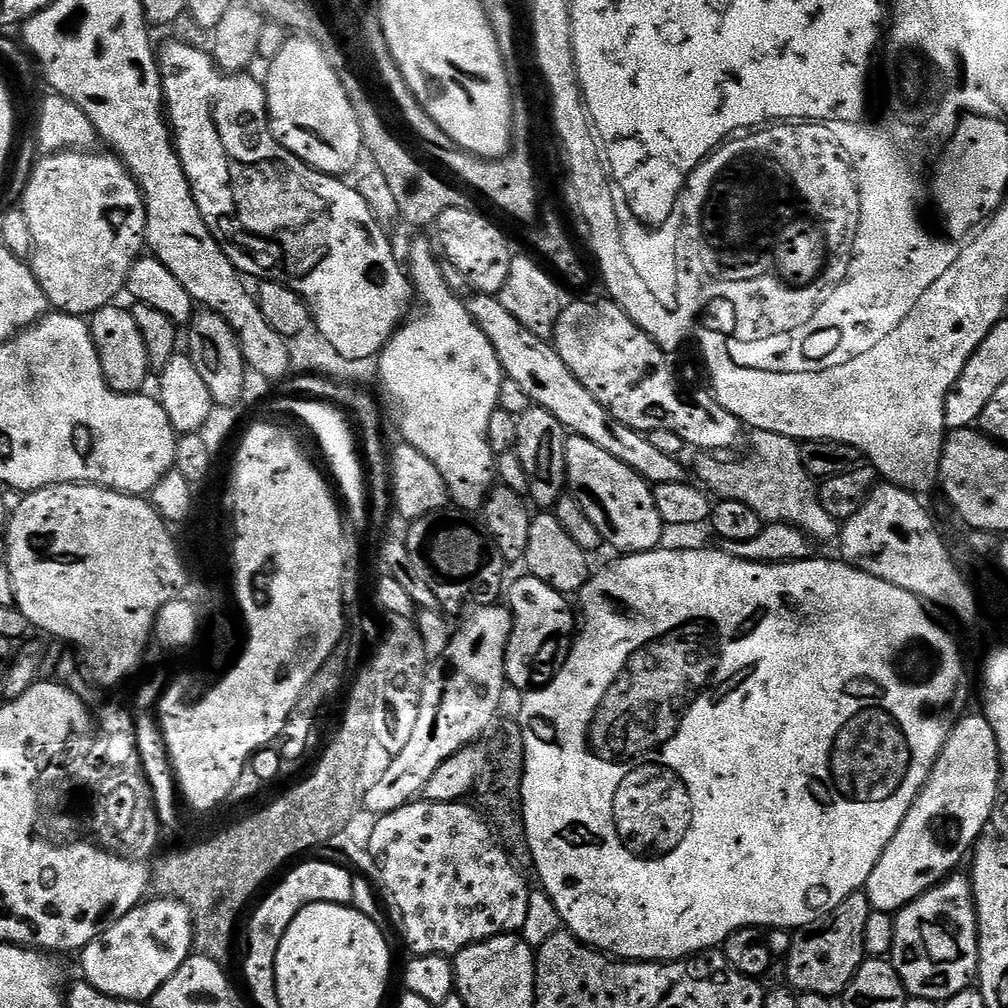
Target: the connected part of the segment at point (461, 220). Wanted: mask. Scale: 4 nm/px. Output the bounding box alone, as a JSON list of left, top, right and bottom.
[434,206,514,294]

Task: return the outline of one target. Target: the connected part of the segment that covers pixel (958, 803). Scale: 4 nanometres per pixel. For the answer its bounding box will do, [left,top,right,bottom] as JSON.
[866,715,1002,914]

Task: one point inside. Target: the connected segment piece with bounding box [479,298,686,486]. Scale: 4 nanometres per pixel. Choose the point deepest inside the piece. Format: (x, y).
(530, 360)

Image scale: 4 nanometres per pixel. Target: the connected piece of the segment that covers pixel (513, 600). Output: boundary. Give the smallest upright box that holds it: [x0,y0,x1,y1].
[506,574,578,690]

